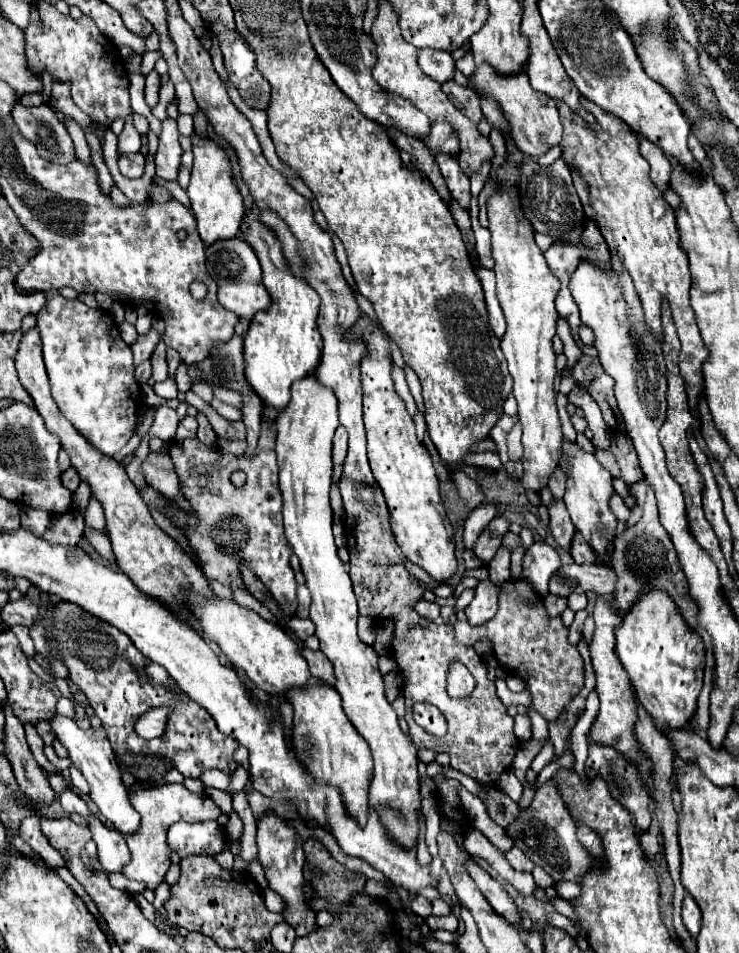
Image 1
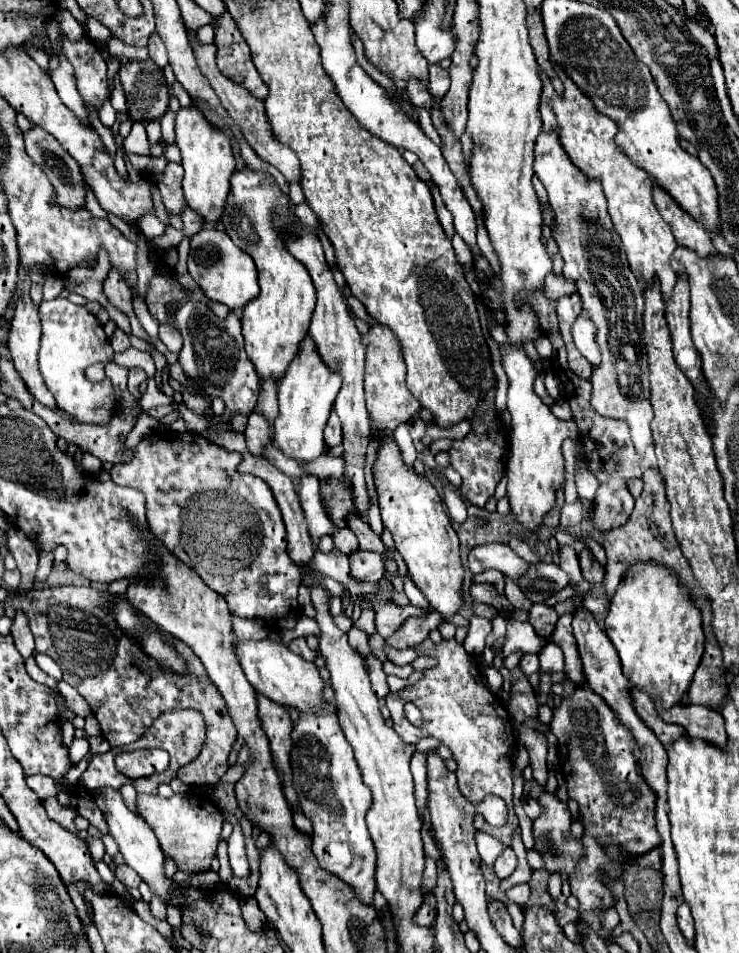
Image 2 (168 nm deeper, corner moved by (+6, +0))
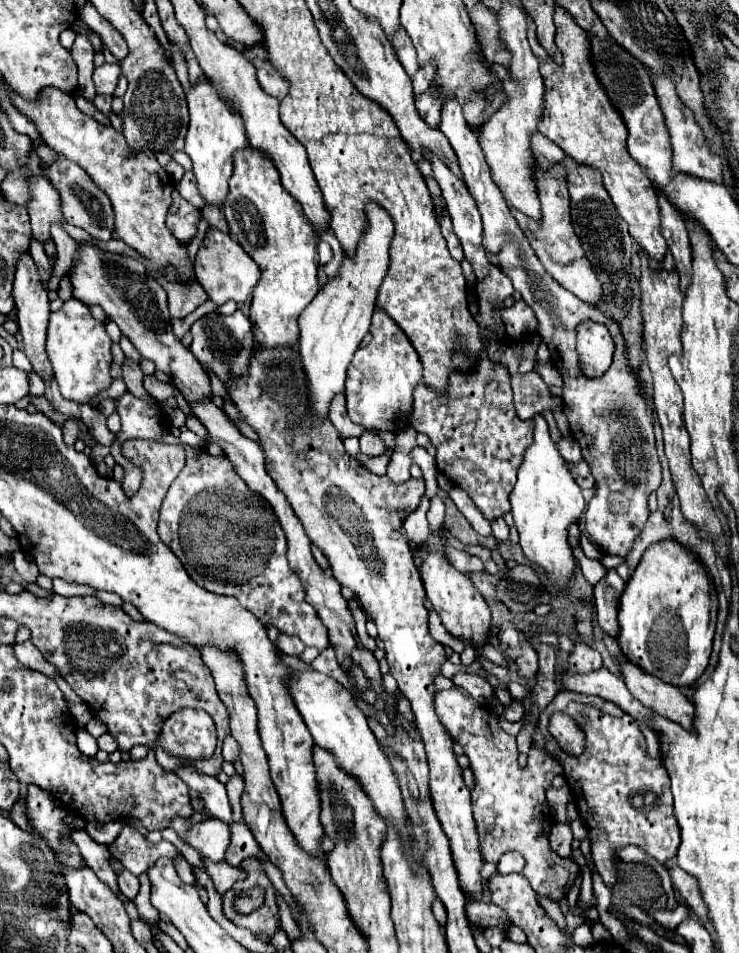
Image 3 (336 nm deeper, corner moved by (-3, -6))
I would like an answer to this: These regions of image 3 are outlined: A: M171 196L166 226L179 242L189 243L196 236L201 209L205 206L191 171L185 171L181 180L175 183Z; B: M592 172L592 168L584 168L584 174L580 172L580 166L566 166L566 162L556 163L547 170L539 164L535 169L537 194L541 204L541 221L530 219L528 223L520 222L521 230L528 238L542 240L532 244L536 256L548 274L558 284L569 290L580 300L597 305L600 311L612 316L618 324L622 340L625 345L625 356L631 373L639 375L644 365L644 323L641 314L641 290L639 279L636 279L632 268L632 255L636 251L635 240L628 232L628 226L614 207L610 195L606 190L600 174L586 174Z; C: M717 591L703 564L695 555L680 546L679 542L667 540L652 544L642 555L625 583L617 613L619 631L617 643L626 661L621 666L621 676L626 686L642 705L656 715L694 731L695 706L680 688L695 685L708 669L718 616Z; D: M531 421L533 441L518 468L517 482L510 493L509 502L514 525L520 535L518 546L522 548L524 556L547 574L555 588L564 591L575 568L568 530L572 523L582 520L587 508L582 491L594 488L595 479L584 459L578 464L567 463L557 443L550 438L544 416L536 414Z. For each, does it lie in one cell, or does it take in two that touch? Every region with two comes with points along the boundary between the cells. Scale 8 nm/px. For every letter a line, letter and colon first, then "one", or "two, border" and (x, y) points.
A: two, border (175, 189), (188, 200), (200, 209)
B: two, border (560, 163), (565, 171), (573, 230), (601, 284), (601, 298), (597, 304)
C: two, border (626, 661), (631, 661), (647, 673), (659, 677), (667, 683), (672, 683), (679, 688)
D: two, border (567, 463), (569, 472), (582, 490)

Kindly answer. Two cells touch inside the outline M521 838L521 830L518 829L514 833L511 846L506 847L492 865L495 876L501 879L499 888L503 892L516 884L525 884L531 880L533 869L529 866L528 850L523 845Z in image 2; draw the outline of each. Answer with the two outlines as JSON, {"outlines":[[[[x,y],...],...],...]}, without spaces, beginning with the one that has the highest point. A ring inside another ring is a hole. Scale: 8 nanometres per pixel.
{"outlines":[[[[518,829],[516,833],[514,833],[514,838],[512,839],[512,844],[510,846],[510,848],[513,848],[513,851],[515,851],[515,854],[517,855],[518,865],[517,868],[515,868],[515,872],[513,872],[511,876],[501,879],[501,882],[499,882],[499,888],[501,888],[501,891],[503,892],[509,890],[516,884],[525,884],[525,882],[529,882],[531,880],[531,872],[533,872],[533,869],[529,866],[527,860],[528,850],[526,850],[523,845],[521,838],[521,830]]],[[[506,847],[503,852],[501,852],[501,855],[495,859],[492,868],[497,878],[504,879],[508,878],[513,872],[515,872],[517,865],[518,858],[515,851],[513,851],[513,848]]]]}

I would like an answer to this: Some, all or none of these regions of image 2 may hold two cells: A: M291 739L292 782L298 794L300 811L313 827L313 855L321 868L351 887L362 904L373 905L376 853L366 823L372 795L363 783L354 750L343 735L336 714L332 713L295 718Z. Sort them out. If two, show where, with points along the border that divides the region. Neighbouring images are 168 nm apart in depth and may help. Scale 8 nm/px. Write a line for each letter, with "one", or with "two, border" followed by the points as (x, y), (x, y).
A: one

